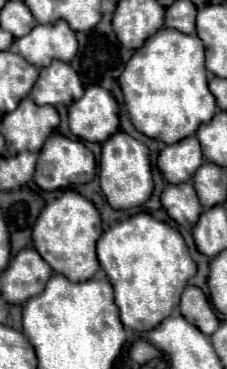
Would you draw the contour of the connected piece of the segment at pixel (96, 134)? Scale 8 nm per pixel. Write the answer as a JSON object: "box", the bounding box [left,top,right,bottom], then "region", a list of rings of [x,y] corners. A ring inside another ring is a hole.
{"box":[68,85,118,143],"region":[[[90,85],[84,97],[68,107],[70,131],[84,141],[102,143],[114,135],[118,123],[118,103],[110,91]]]}

